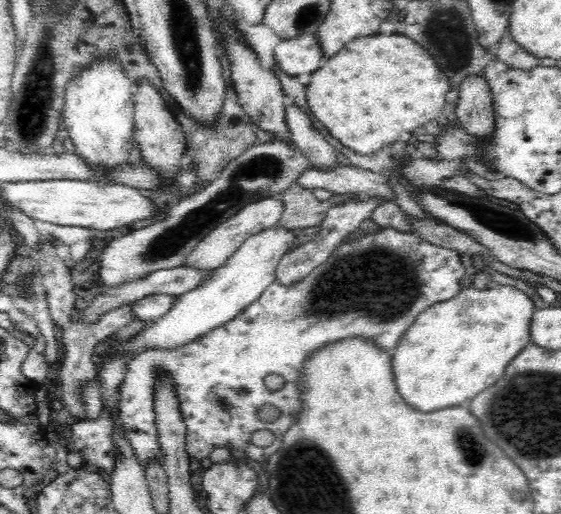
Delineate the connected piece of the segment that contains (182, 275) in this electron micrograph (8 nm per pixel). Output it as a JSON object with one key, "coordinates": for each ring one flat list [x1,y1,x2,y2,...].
{"coordinates":[[186,265,153,271,137,280,116,286,113,289,108,289,108,291,104,291,104,293,96,295,96,299,94,299,94,301,90,303,90,307,81,314,81,319,78,322,82,322,82,324,98,322,104,315,108,315,110,311,116,311,118,307,124,307,124,304,136,302,154,294,179,296,182,295,182,293,188,293,188,291,196,289,202,281,206,281,212,273,214,273,214,270,198,269,194,266]]}

